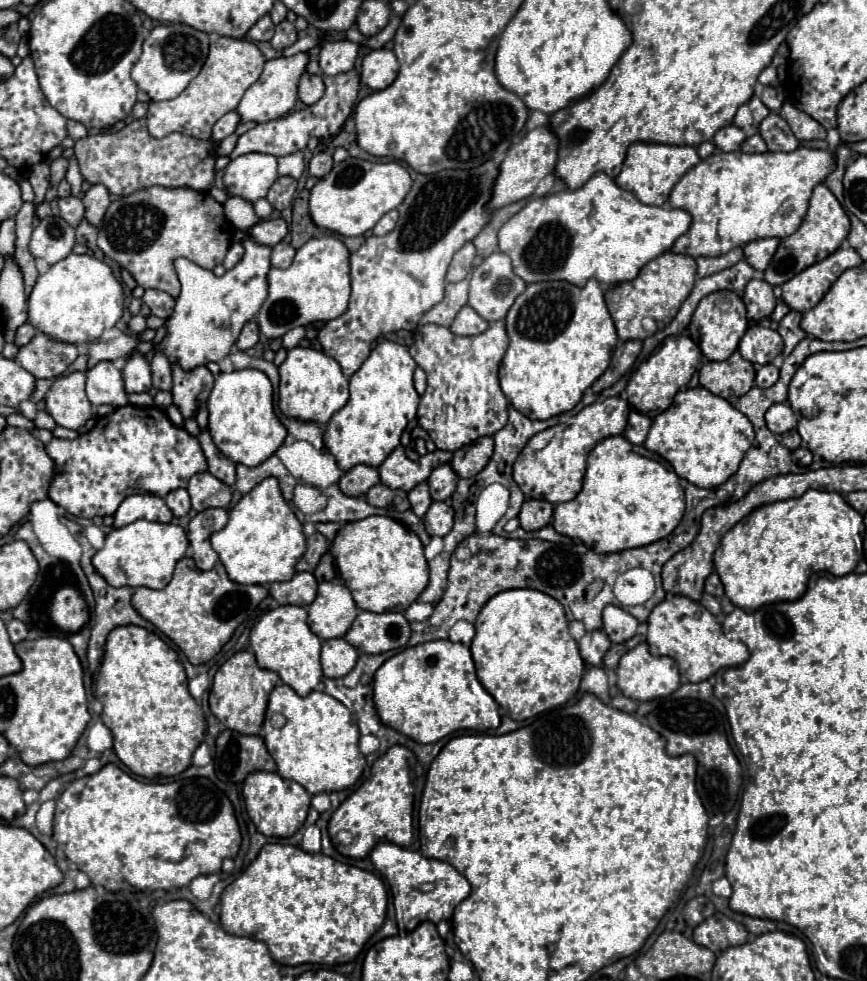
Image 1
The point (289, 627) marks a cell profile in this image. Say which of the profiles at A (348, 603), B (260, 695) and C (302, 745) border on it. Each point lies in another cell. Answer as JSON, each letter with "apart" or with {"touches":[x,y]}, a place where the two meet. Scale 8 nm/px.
{"A":{"touches":[309,626]},"B":{"touches":[263,667]},"C":{"touches":[295,690]}}

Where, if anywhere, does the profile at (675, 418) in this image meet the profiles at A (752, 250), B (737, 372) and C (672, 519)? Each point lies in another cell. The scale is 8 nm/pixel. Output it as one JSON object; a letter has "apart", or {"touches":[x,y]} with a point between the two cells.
{"A":"apart","B":{"touches":[714,393]},"C":{"touches":[665,461]}}

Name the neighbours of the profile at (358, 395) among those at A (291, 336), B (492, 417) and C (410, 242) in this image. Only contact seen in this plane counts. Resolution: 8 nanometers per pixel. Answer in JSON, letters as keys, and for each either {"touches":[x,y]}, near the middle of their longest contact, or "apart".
{"A":"apart","B":{"touches":[412,357]},"C":{"touches":[361,364]}}

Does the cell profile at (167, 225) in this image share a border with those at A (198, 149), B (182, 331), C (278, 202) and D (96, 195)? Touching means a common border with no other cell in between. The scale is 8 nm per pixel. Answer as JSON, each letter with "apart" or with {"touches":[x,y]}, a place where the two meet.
{"A":{"touches":[166,186]},"B":{"touches":[176,271]},"C":"apart","D":{"touches":[104,214]}}

